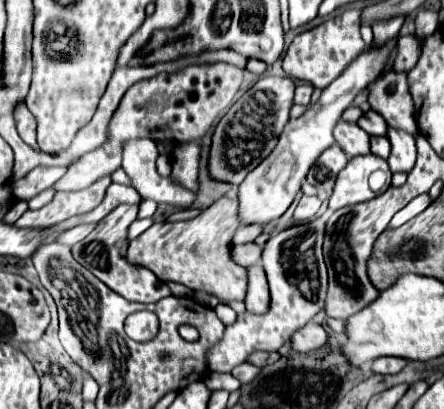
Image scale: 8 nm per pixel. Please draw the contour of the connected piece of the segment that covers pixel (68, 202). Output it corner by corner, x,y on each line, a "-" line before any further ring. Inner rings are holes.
105,175
101,179
97,179
91,187
81,189
81,191
59,191
51,203
47,203
45,207
37,209
37,211
25,211
19,219
17,219
17,227
21,229
47,229
53,227
61,221
67,221
69,217
75,215
83,215
93,211
105,197
105,189
111,185
111,177

